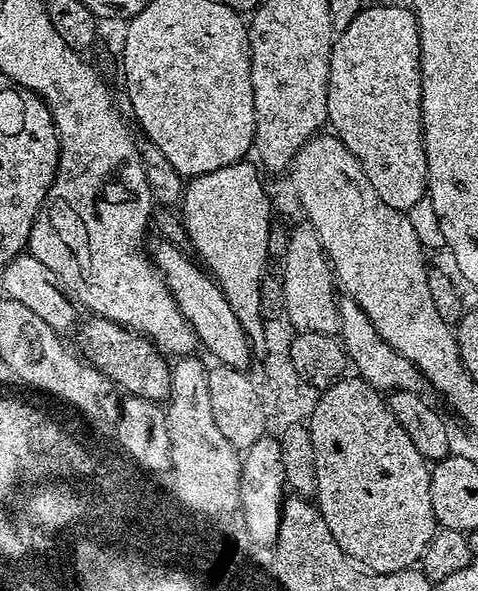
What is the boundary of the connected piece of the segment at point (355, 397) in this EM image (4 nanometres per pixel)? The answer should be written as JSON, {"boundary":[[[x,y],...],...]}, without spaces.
{"boundary":[[[346,375],[327,389],[321,390],[315,410],[308,420],[308,428],[312,435],[312,451],[316,454],[316,508],[318,514],[328,523],[328,531],[332,531],[332,539],[341,547],[342,552],[354,562],[355,565],[371,573],[399,573],[405,569],[413,569],[421,562],[425,549],[440,526],[432,511],[432,495],[430,494],[431,466],[416,451],[412,439],[404,435],[404,427],[396,423],[389,404],[384,400],[383,394],[372,388],[367,381],[357,375]]]}

